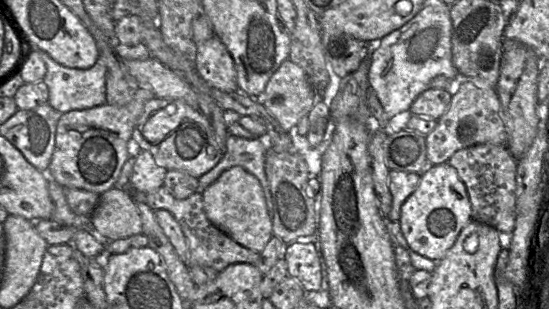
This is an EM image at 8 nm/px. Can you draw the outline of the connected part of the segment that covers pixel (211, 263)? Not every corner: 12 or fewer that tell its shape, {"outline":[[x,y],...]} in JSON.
{"outline":[[162,186],[146,195],[169,211],[187,240],[189,266],[221,272],[255,265],[241,246],[208,220],[202,193],[176,199]]}

